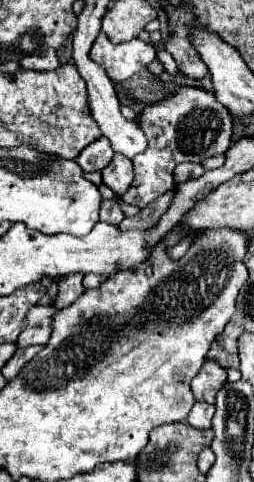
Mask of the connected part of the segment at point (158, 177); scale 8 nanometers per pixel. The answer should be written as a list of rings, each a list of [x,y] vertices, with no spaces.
[[[178,86],[172,96],[166,96],[164,100],[146,106],[142,110],[140,124],[148,138],[150,150],[132,158],[134,182],[128,188],[128,192],[122,196],[126,204],[134,204],[138,208],[144,208],[152,200],[156,200],[160,194],[174,188],[172,172],[176,164],[202,162],[208,156],[226,154],[234,138],[234,132],[232,132],[234,120],[230,110],[218,104],[218,100],[214,98],[214,92],[208,92],[204,88],[192,88],[192,86]]]

